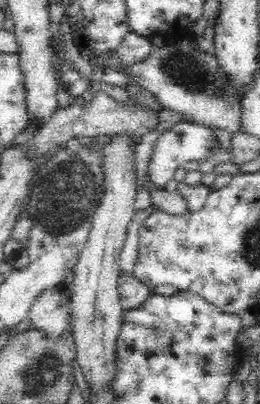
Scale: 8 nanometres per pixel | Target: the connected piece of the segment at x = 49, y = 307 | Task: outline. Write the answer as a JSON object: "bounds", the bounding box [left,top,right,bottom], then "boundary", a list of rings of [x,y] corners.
{"bounds":[28,288,71,335],"boundary":[[[46,288],[34,299],[31,304],[28,320],[33,327],[39,330],[45,330],[50,335],[60,335],[66,329],[68,314],[71,312],[70,304],[68,304],[68,296],[59,288]]]}

